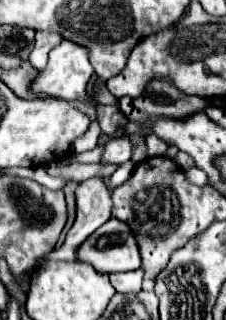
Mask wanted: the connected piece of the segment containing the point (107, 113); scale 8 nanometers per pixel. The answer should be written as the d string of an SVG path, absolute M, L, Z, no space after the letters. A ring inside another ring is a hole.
M104 104L96 106L96 120L98 120L102 132L108 136L112 136L118 128L124 130L124 126L128 122L116 106L104 106Z

